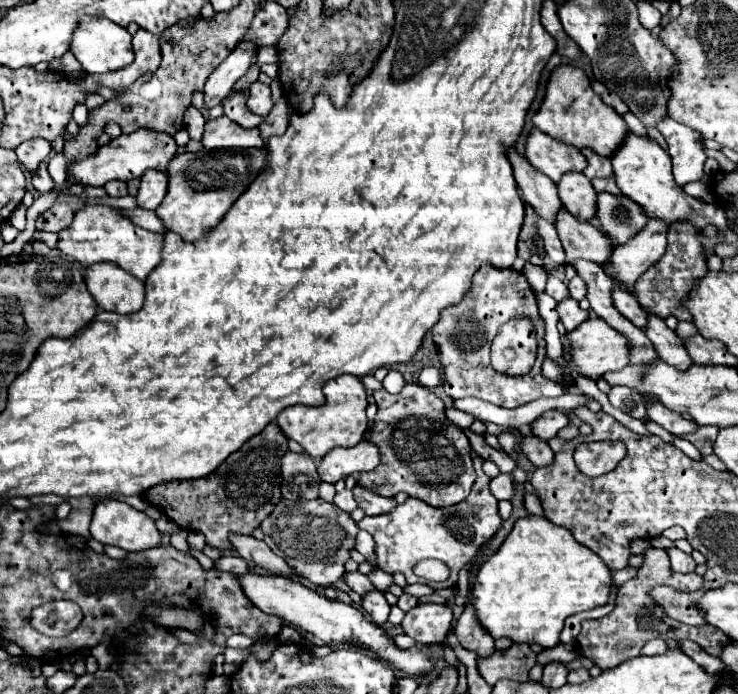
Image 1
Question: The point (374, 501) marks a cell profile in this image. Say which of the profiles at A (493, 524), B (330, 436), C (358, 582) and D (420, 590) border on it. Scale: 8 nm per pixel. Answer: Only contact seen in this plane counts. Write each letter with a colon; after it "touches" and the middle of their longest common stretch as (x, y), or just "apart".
A: touches (384, 513)
B: apart
C: apart
D: apart

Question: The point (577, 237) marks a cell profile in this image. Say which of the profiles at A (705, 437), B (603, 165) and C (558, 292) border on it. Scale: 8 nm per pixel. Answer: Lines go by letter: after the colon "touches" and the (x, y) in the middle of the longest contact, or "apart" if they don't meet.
A: apart
B: apart
C: apart

